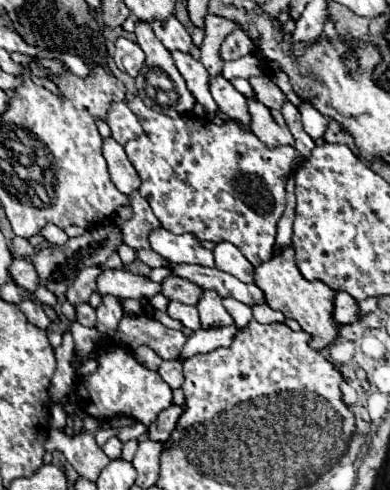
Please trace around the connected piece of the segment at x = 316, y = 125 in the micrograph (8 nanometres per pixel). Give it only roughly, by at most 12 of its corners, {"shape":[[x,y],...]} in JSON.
{"shape":[[307,97],[297,109],[303,131],[313,141],[323,137],[329,119]]}

